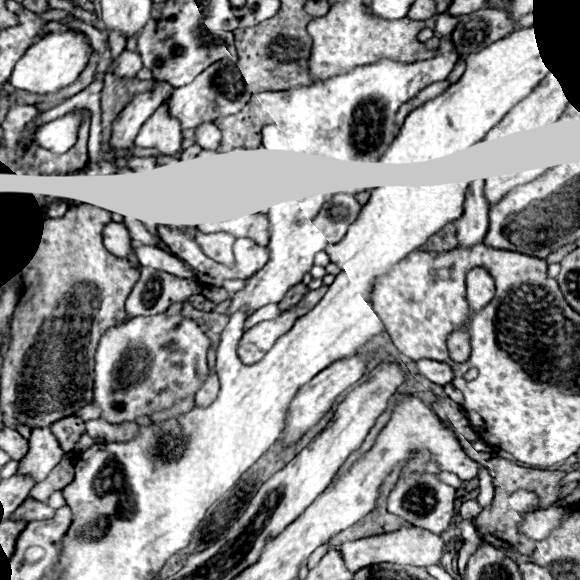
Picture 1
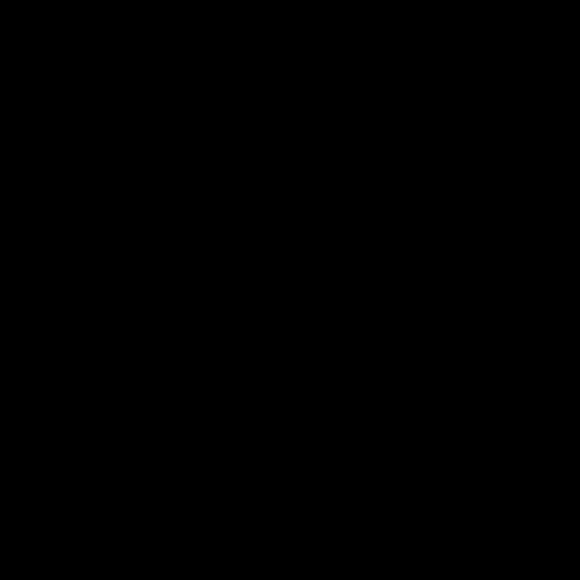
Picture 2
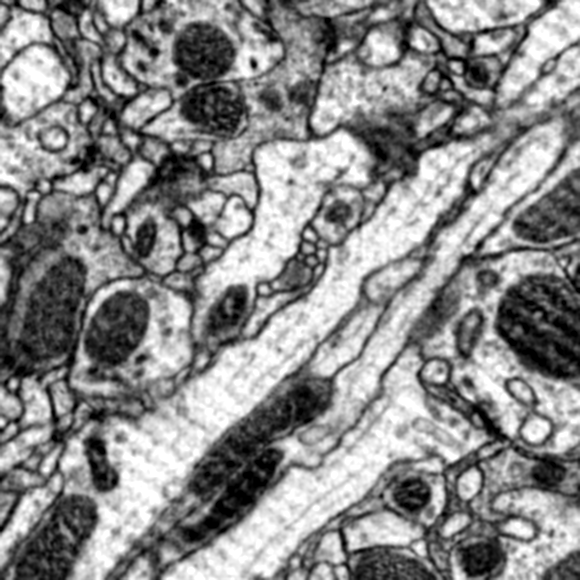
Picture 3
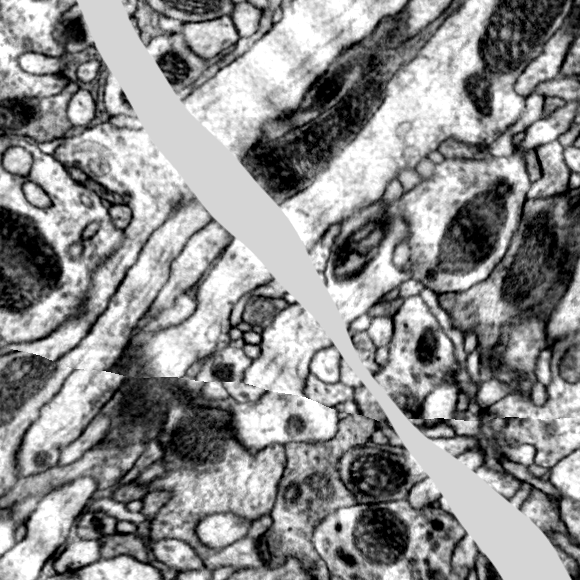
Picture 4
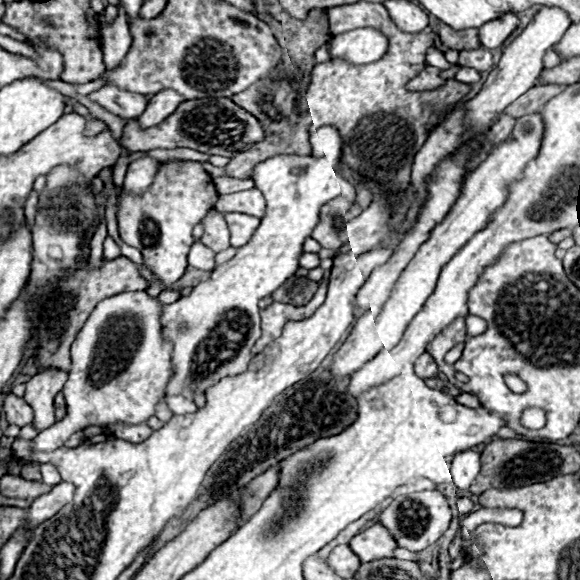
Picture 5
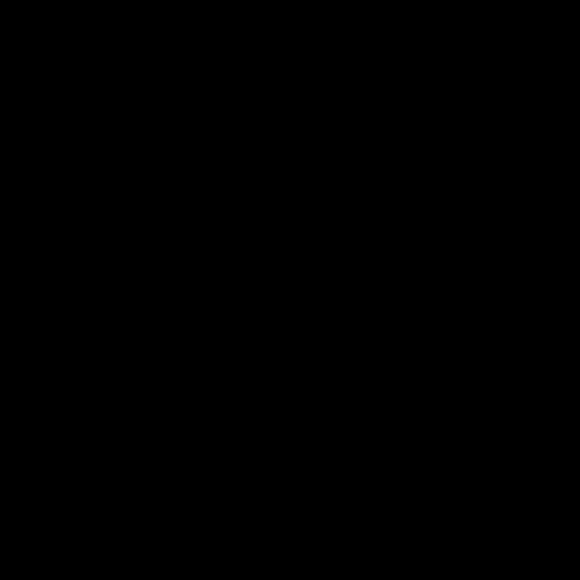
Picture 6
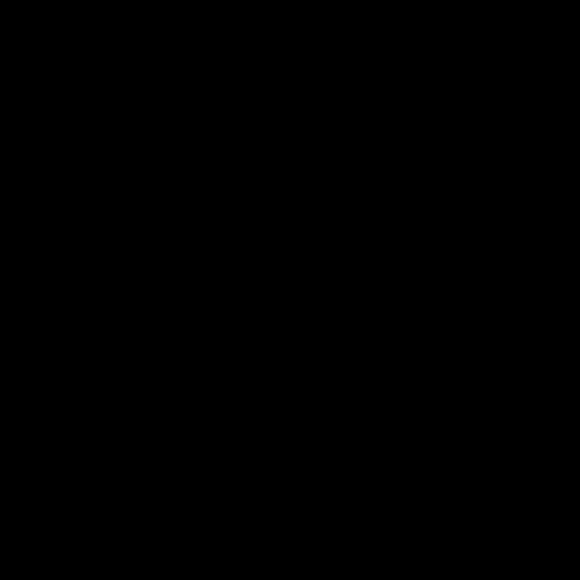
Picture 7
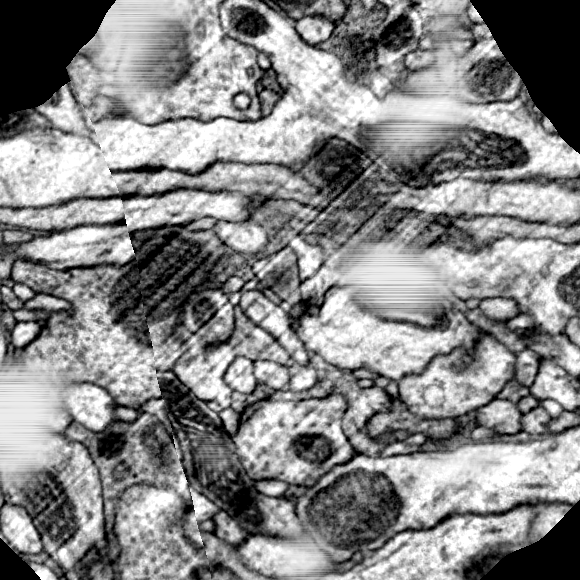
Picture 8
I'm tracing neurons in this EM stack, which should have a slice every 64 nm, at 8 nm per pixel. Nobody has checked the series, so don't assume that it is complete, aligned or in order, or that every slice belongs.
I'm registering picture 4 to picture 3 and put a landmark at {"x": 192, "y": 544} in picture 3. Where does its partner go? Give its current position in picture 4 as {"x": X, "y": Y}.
{"x": 385, "y": 26}

